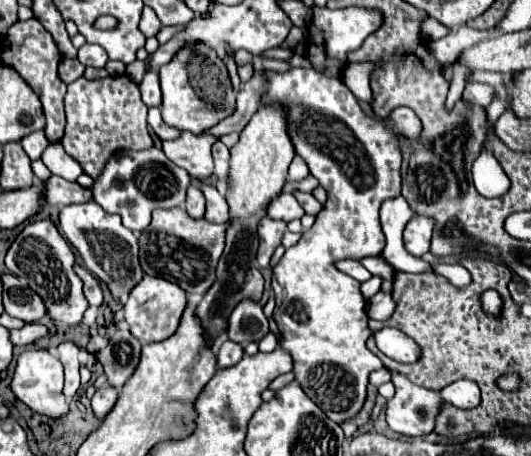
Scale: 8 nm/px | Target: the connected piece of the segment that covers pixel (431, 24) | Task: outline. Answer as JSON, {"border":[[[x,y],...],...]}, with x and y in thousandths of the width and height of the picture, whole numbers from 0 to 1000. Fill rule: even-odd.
{"border":[[[804,39],[804,44],[797,48],[797,75],[800,75],[808,88],[827,88],[827,83],[842,79],[846,70],[849,70],[849,61],[834,57],[831,48],[823,48],[823,44],[815,44],[815,39]]]}

